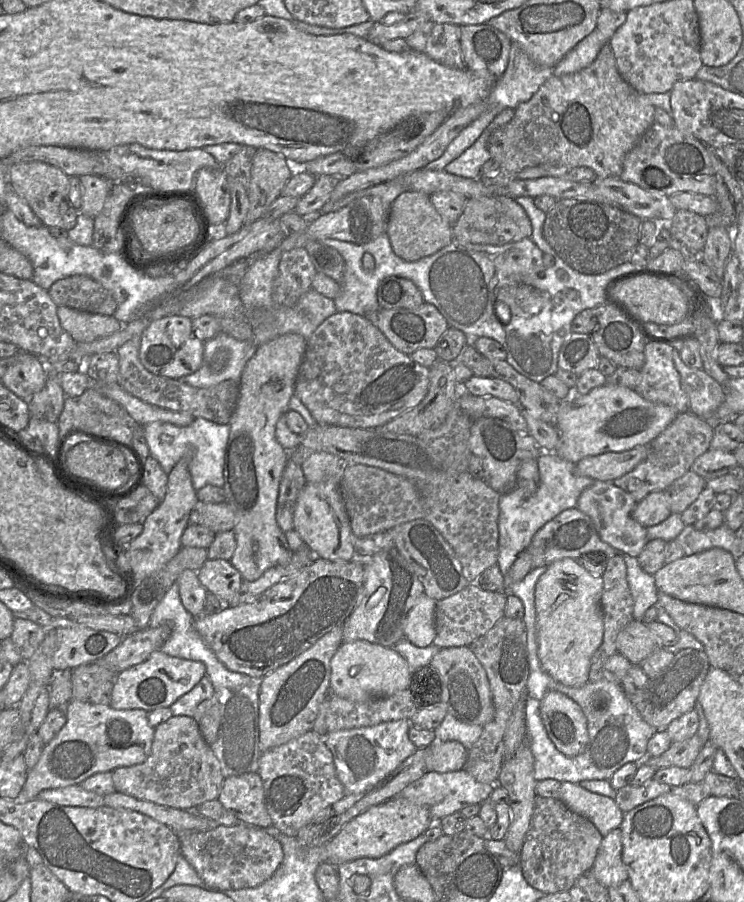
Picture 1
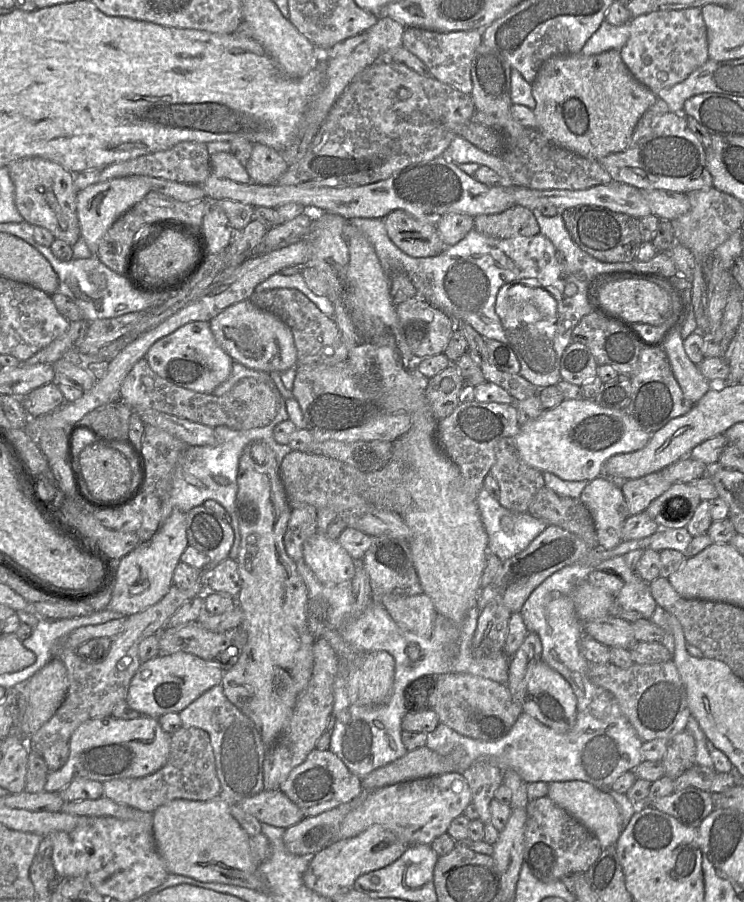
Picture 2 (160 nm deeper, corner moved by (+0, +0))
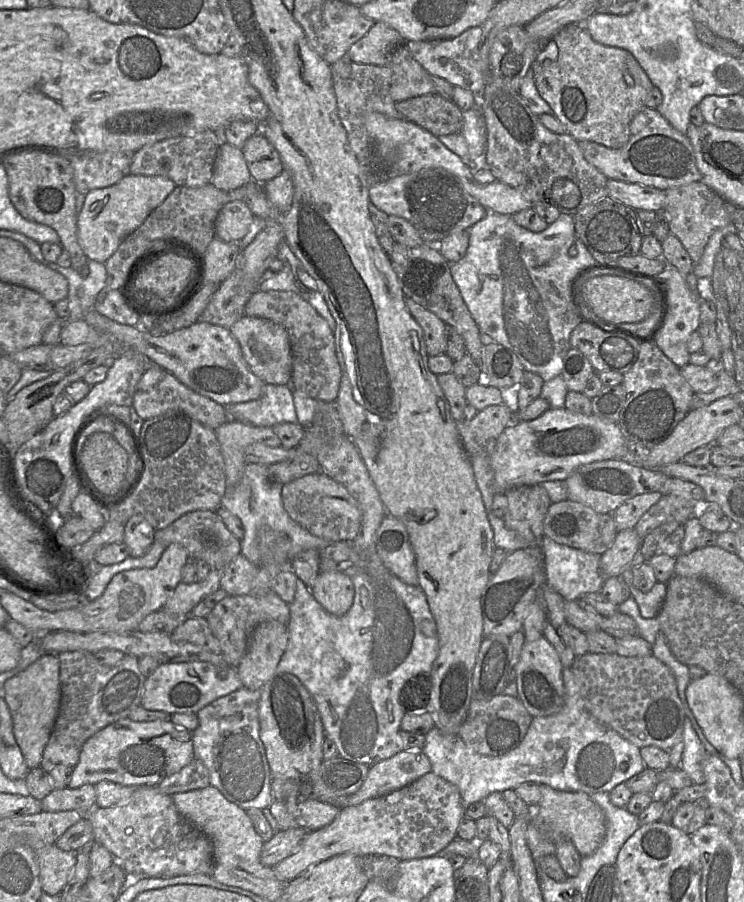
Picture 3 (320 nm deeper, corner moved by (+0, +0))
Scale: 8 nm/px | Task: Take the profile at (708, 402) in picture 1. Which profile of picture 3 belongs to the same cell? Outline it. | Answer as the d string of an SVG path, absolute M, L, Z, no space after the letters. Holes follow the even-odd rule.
M667 267L664 274L660 274L664 297L667 304L667 317L662 329L655 337L655 343L660 350L678 367L683 368L689 364L690 353L687 350L687 343L690 335L697 331L700 322L700 295L697 291L698 278L693 271L689 274L682 274L674 268Z

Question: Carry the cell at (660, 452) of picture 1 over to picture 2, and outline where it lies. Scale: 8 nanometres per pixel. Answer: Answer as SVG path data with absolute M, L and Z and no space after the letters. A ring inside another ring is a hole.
M662 471L636 479L627 479L621 489L629 516L645 511L650 503L668 490L671 485Z

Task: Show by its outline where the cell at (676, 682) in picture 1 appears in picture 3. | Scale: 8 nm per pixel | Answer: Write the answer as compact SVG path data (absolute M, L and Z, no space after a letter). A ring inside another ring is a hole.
M586 653L575 657L571 669L591 715L638 748L661 748L669 754L669 767L681 767L686 715L676 679L668 666L653 655L624 657L616 653Z

